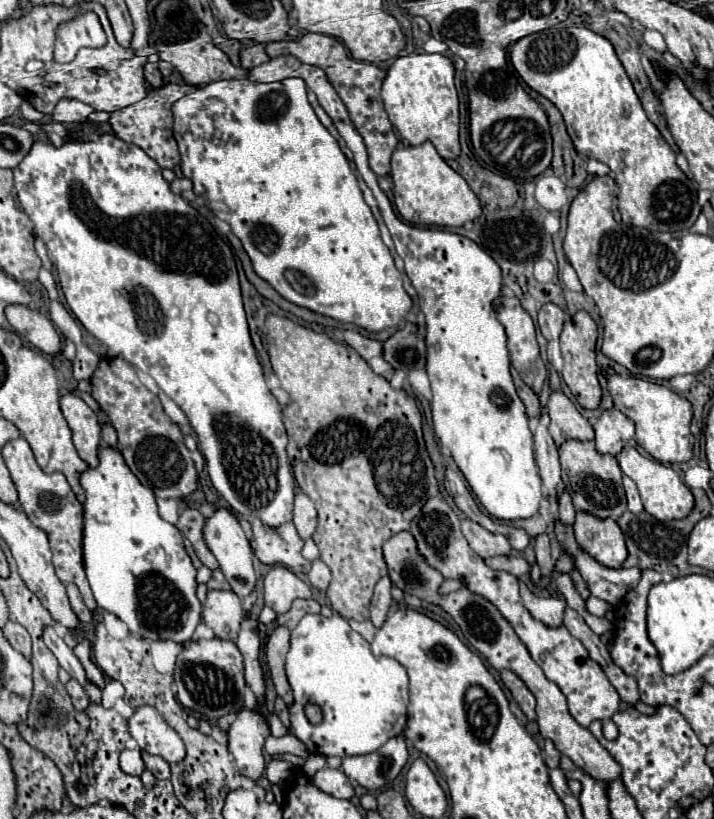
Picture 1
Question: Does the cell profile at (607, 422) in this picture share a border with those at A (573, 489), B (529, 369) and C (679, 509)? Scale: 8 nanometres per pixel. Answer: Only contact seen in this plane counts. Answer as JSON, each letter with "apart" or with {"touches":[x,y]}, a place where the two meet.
{"A":{"touches":[602,453]},"B":"apart","C":{"touches":[623,447]}}

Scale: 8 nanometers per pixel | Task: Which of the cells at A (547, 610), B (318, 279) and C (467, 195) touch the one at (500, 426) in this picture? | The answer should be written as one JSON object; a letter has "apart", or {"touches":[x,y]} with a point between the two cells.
{"A":"apart","B":{"touches":[279,81]},"C":{"touches":[425,226]}}

